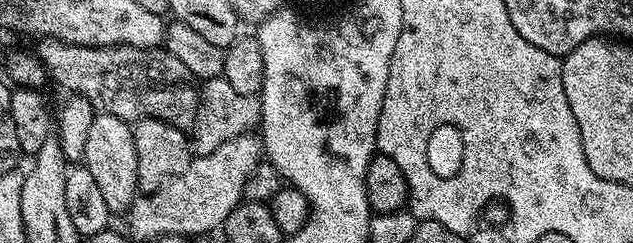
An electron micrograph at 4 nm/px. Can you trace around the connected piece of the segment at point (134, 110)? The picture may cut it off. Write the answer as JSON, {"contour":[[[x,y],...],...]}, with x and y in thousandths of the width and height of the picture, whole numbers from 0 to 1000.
{"contour":[[[82,152],[60,173],[58,230],[76,321],[107,387],[141,407],[160,465],[185,473],[202,506],[254,490],[273,523],[299,539],[311,490],[314,366],[300,292],[256,193],[224,202],[202,185],[134,193]]]}

